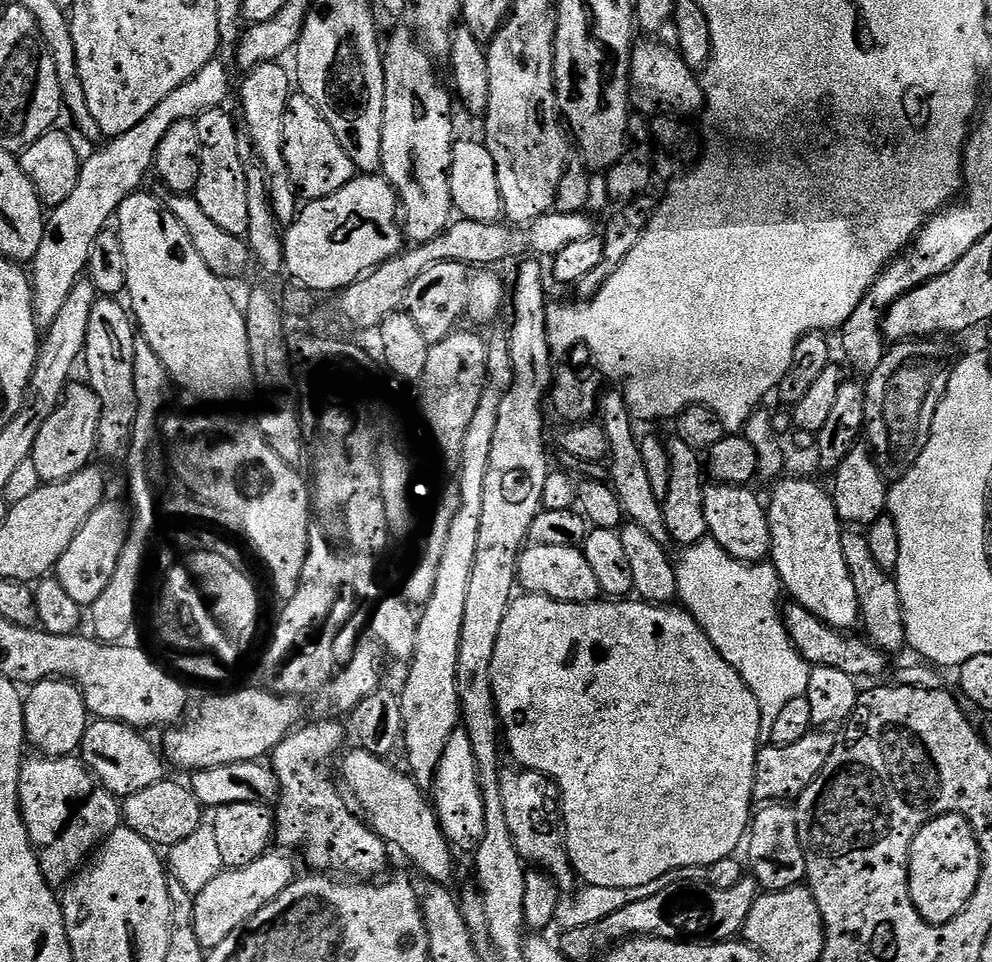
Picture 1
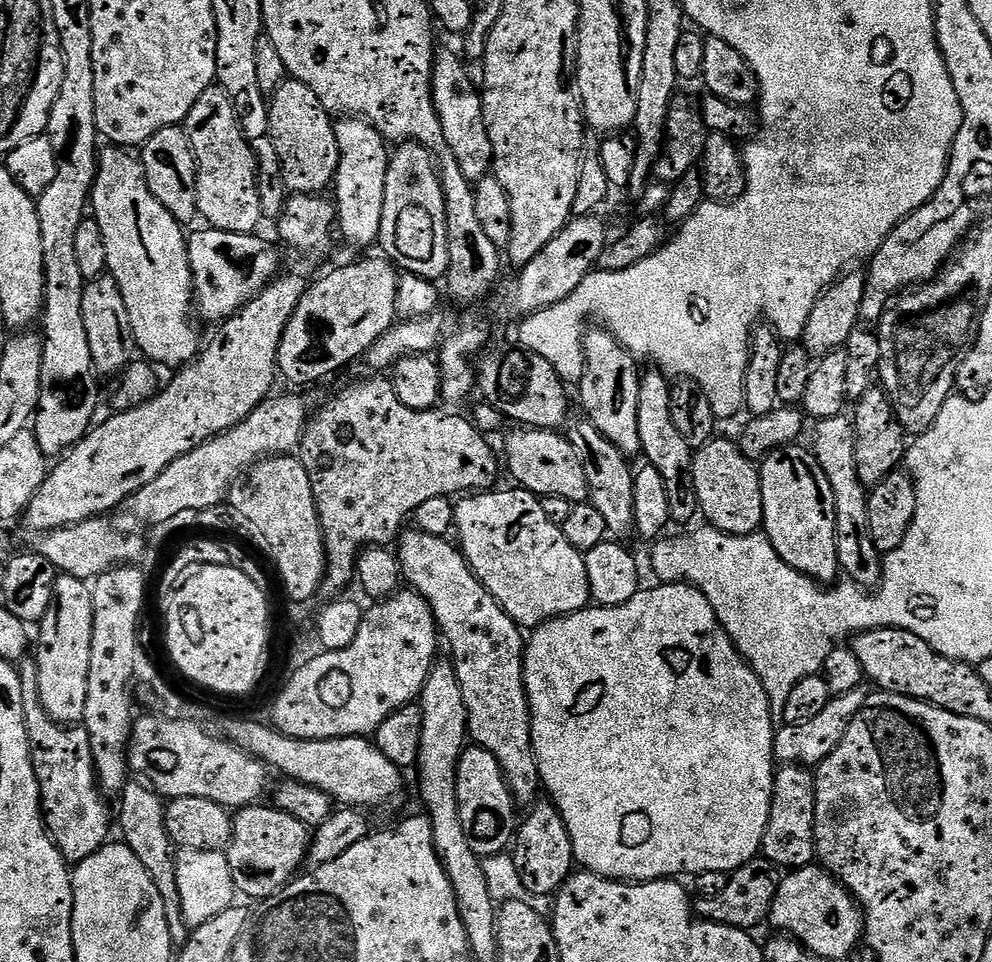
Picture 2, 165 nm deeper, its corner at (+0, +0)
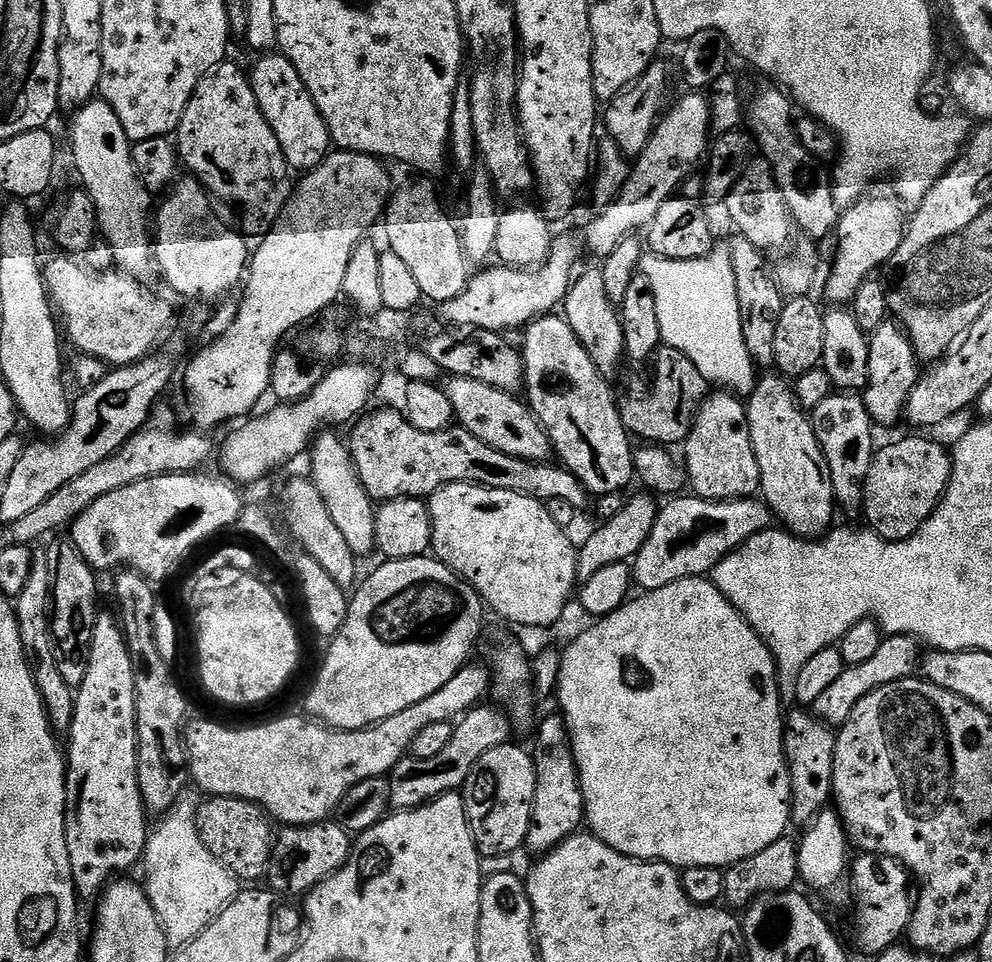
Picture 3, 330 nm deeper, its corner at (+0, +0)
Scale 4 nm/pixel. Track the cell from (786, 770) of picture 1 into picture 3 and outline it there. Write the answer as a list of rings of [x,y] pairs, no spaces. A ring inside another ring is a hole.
[[[885,635],[882,646],[878,646],[877,652],[874,653],[874,658],[869,658],[867,662],[861,664],[847,665],[844,673],[820,695],[818,702],[810,705],[812,715],[838,730],[844,725],[846,718],[850,718],[850,714],[854,714],[854,706],[858,706],[858,702],[862,702],[862,698],[866,698],[866,694],[887,684],[909,679],[915,673],[912,672],[915,668],[917,671],[922,660],[922,651],[920,652],[919,647],[921,648],[921,645],[913,637]]]

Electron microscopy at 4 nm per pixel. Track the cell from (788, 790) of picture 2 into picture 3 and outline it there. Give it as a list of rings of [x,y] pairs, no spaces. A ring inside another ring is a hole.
[[[796,711],[800,712],[789,715],[784,725],[784,757],[788,763],[792,791],[791,823],[807,826],[825,811],[827,804],[824,803],[832,800],[836,732],[823,720],[813,716],[811,711]]]

